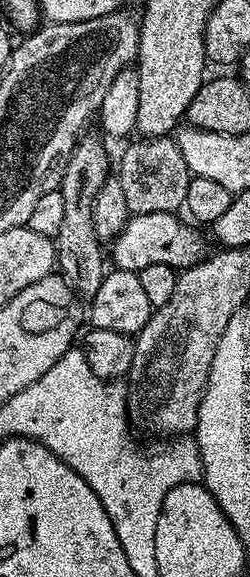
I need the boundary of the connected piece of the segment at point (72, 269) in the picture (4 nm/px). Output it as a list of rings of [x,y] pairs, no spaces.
[[[86,134],[78,140],[68,160],[59,189],[63,194],[63,221],[59,234],[53,238],[57,252],[56,265],[74,291],[87,300],[92,299],[95,291],[102,286],[107,271],[107,262],[106,259],[104,262],[101,250],[103,244],[93,226],[93,210],[95,198],[110,174],[109,156],[102,142],[92,134]]]

